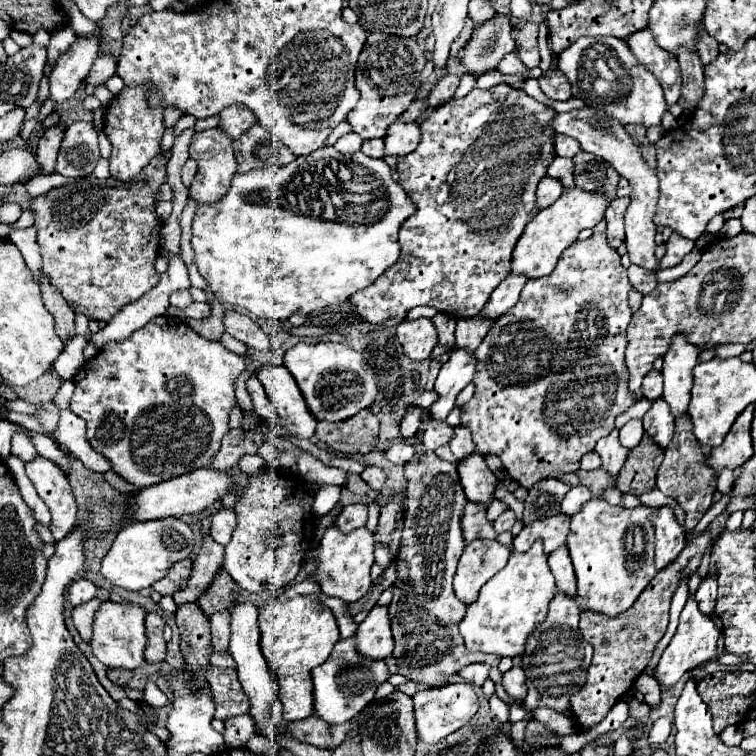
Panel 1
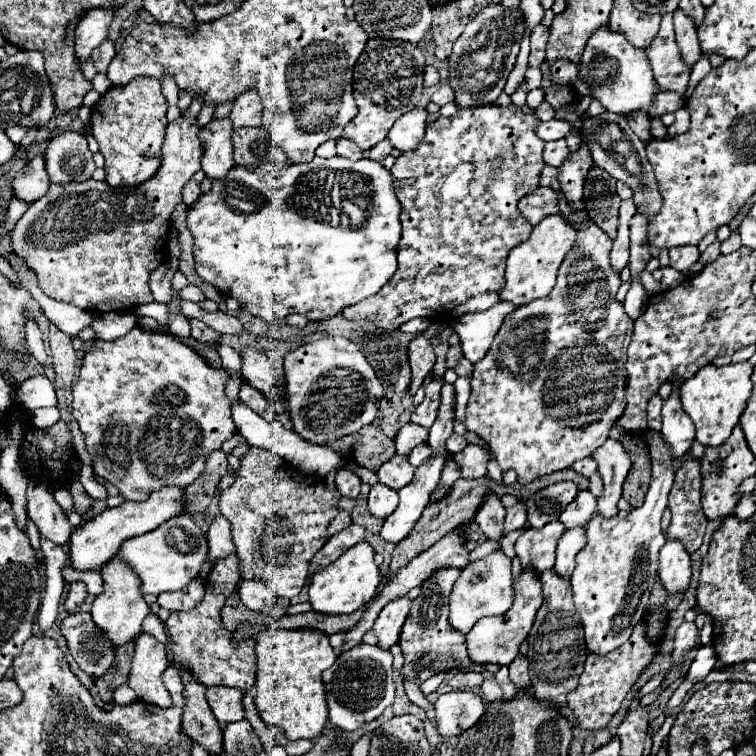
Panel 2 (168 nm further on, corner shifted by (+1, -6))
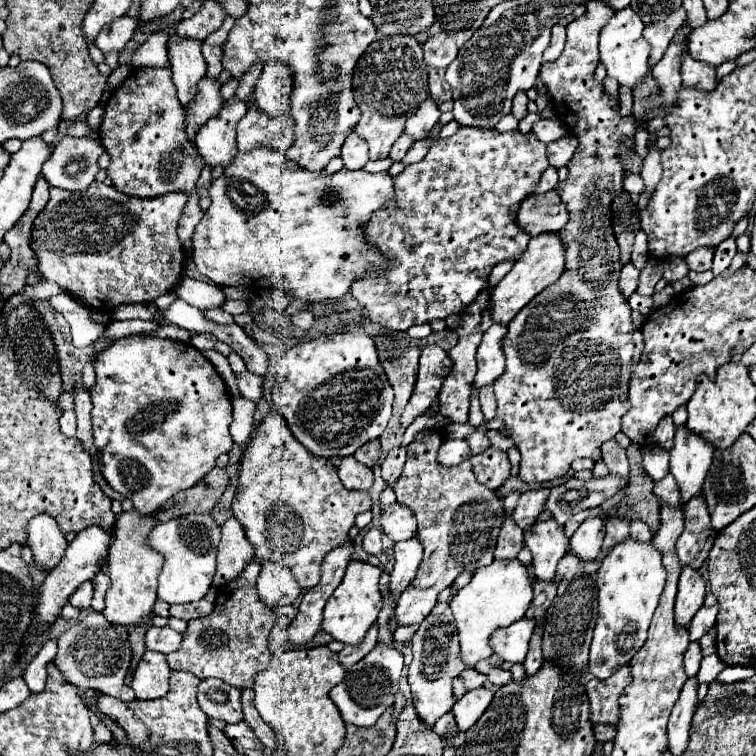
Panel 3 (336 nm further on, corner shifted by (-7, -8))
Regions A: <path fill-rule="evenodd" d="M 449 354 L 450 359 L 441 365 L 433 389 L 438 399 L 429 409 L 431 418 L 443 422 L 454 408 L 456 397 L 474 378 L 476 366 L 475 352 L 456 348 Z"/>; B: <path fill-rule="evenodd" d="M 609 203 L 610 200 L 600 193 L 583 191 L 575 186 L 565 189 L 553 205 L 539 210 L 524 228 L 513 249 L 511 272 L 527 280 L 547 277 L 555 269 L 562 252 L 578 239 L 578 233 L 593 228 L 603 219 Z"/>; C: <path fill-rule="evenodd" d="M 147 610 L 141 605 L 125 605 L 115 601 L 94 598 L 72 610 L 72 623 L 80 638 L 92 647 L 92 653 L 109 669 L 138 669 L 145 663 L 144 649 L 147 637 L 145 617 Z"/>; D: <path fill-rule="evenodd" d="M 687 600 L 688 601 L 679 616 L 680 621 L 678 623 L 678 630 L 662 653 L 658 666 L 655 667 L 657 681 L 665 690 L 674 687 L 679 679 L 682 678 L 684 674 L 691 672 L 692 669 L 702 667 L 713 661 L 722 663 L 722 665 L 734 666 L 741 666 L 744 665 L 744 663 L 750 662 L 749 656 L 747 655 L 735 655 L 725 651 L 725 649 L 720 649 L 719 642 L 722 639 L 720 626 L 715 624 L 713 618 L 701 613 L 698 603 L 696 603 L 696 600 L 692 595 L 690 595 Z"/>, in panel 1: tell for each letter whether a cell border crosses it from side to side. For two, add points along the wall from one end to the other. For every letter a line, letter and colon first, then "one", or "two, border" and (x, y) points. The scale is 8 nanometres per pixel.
A: one
B: one
C: two, border (101, 601), (93, 616), (90, 644)
D: one

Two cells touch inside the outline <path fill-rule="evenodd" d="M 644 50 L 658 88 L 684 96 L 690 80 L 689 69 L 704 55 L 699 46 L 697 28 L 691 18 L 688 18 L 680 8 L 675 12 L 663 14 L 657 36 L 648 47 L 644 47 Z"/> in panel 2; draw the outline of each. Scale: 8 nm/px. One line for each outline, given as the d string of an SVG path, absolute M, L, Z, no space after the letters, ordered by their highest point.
M680 8L675 10L674 33L680 51L680 59L684 66L691 69L704 53L699 46L697 28L695 28L691 18L688 18Z
M675 12L663 14L657 36L644 50L658 88L684 96L690 71L680 59L674 33L674 16Z

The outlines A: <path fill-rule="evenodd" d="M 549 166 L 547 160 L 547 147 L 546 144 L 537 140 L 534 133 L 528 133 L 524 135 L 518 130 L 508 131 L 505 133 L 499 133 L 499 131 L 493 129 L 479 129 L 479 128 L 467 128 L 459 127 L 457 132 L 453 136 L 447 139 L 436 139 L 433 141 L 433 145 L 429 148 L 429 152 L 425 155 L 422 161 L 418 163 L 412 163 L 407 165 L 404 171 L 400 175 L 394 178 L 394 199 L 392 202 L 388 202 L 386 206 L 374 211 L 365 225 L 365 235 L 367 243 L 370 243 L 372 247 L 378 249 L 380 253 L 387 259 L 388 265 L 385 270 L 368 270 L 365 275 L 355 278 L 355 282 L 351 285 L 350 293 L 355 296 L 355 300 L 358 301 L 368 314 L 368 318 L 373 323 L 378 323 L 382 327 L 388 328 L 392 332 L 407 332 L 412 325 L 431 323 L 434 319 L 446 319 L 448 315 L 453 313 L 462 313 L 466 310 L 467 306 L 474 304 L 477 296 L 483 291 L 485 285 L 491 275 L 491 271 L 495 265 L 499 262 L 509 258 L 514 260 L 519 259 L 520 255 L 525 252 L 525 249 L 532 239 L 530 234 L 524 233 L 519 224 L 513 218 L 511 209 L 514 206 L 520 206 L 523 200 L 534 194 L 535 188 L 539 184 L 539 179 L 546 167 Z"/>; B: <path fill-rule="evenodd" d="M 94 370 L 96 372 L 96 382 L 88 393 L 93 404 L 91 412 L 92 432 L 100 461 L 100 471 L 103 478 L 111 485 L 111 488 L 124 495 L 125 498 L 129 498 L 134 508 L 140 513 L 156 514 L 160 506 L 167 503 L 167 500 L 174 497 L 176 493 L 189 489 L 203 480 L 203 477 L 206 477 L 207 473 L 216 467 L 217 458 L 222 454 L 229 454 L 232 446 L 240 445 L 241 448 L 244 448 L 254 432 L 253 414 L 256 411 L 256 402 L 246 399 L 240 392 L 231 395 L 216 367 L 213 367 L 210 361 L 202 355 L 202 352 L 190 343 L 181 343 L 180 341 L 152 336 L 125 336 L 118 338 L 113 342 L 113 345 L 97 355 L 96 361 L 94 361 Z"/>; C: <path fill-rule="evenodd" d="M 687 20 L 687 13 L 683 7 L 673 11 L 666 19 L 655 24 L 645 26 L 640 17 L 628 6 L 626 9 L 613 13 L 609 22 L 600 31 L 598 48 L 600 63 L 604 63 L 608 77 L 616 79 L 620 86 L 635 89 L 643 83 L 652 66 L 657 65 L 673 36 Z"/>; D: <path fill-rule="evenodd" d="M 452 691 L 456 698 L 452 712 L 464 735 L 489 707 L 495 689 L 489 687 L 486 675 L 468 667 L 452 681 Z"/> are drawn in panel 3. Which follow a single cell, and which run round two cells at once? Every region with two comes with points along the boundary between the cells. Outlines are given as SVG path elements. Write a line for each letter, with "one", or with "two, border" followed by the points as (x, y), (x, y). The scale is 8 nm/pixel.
A: one
B: two, border (231, 395), (230, 405), (232, 411), (229, 432), (235, 444)
C: two, border (646, 26), (643, 30), (643, 37), (649, 46), (647, 61), (651, 66)
D: two, border (487, 685), (473, 688), (456, 699)

